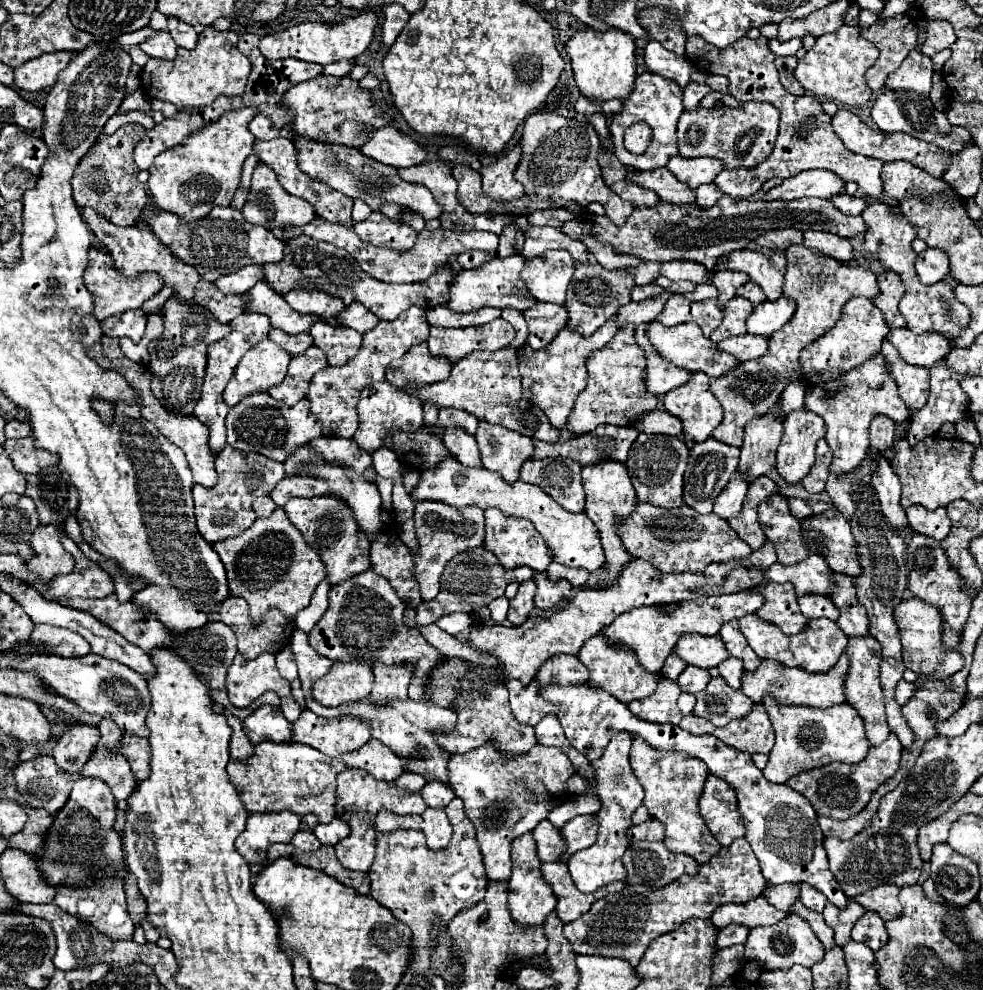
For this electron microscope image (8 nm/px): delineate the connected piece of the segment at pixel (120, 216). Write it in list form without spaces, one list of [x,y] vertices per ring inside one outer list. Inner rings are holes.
[[[122,125],[112,137],[100,137],[96,145],[82,157],[72,177],[74,201],[78,207],[92,207],[114,225],[136,225],[144,221],[144,209],[148,209],[148,191],[138,183],[138,165],[132,159],[136,141],[144,137],[138,125]]]

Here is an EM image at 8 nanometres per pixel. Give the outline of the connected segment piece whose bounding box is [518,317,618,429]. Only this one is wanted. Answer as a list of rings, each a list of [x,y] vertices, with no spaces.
[[[612,317],[592,337],[576,337],[576,333],[568,333],[568,329],[562,329],[556,335],[556,341],[552,341],[552,345],[548,345],[548,349],[534,351],[534,349],[528,349],[528,345],[518,349],[522,387],[532,393],[532,403],[538,405],[546,413],[552,427],[562,429],[566,425],[566,419],[576,403],[576,397],[582,393],[582,389],[588,381],[586,361],[588,361],[590,353],[602,349],[614,337],[616,331],[618,329],[616,329],[614,317]]]

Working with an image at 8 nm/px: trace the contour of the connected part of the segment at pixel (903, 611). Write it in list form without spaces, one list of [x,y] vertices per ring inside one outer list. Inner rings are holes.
[[[912,597],[902,601],[896,609],[894,609],[894,619],[898,623],[900,629],[900,637],[902,637],[902,655],[904,655],[904,665],[908,669],[912,669],[914,673],[924,673],[924,675],[932,675],[932,679],[936,677],[950,677],[952,673],[956,673],[956,669],[960,669],[960,653],[954,651],[946,651],[940,645],[940,623],[942,617],[938,613],[936,607]]]

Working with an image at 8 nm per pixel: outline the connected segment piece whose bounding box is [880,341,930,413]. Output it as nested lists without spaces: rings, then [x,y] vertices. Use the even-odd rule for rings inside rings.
[[[888,341],[882,343],[880,353],[882,353],[888,371],[898,385],[898,393],[900,393],[902,401],[908,405],[910,413],[922,409],[926,405],[926,397],[928,397],[928,379],[930,379],[928,369],[912,367],[908,363],[900,361],[896,349]]]

